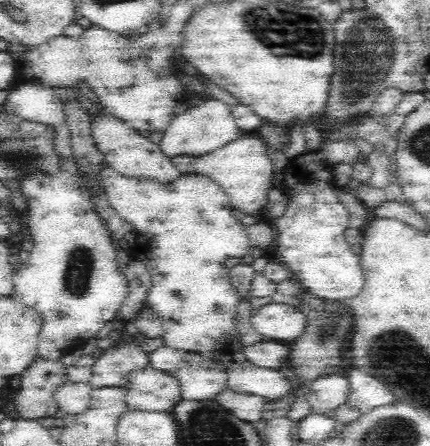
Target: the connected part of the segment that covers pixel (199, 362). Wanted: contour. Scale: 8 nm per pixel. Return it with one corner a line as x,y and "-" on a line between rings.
168,346
152,349
149,353
149,367
172,375
178,380
183,399
206,402
213,400
218,393
227,387
227,377
220,364
194,353
172,349

